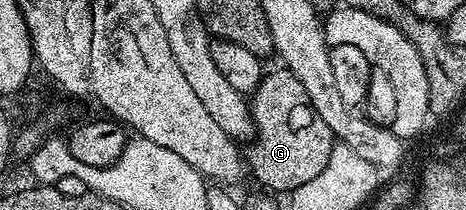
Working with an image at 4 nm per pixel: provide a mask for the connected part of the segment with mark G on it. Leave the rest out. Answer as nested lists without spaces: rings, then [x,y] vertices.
[[[289,70],[282,71],[268,71],[250,97],[249,109],[255,145],[245,152],[245,164],[250,175],[251,172],[255,175],[256,182],[267,187],[264,189],[275,194],[280,194],[279,192],[290,194],[295,191],[297,186],[305,186],[305,182],[317,178],[317,174],[321,174],[321,170],[325,170],[333,147],[333,139],[331,140],[333,128],[317,115],[303,83]]]

